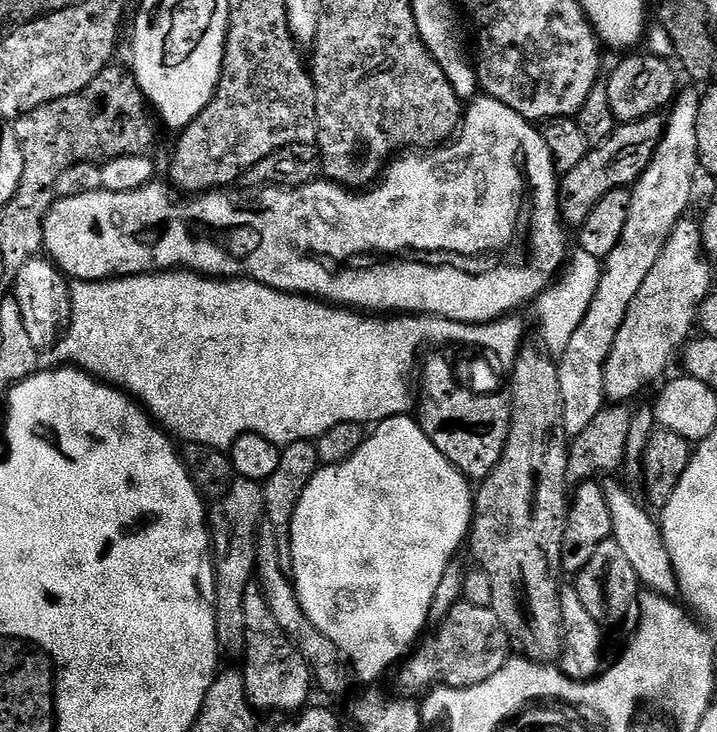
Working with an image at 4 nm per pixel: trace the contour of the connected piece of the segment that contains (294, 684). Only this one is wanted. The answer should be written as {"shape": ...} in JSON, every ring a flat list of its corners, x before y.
{"shape":[[252,581,246,588,246,597,243,603,246,611,246,640,245,655,243,657,242,671,246,682,246,694,248,701,252,703,253,709,257,713,263,712,288,712,284,714,296,714,309,703,308,695,314,692,314,681,309,664,299,654,297,647,290,642,290,638,282,631,282,626,275,621,274,614,271,613,270,606,266,602,264,591,257,581]]}

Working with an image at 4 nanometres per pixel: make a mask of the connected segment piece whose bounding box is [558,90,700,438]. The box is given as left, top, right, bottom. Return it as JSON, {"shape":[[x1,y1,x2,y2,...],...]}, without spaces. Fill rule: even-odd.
{"shape":[[681,91,670,105,666,116,664,137,660,139,658,150,650,166,630,191,630,215,626,218,626,227,622,230,622,239,618,246,602,262,598,290,582,326,574,330,574,338,559,357,558,382,562,382,562,418,569,437,583,434,586,426,598,418,606,406,604,387,606,386,606,364,614,338,638,294,646,274,654,270,654,262,662,254,676,223,685,215,688,203,692,200,692,187,698,177,698,110,700,109,700,92]]}

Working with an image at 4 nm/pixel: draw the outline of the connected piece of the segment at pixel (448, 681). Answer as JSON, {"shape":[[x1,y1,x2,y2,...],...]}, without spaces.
{"shape":[[461,602,432,631,419,641,414,654,409,655,406,663,399,669,400,684,408,691,405,693,416,694,412,692,432,685,445,688,478,686,486,682,486,678,494,678,494,674,498,674,498,670,502,670,502,666,510,658,508,635,492,607,483,608]]}

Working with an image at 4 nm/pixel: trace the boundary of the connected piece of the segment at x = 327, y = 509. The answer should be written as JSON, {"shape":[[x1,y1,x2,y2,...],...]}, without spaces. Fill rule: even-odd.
{"shape":[[405,414,382,420,375,425,373,432,376,433,373,436,371,433,365,439,358,454,354,454,354,458,341,464,330,464,318,469,314,478,306,486,298,502,298,510,294,510,294,518,290,525,292,531,290,575,296,585,298,598,302,602,302,610,306,610,306,618,310,618,310,622,314,622,314,626,318,626,318,630,322,630,322,634,326,634,326,638,330,638,330,642,338,646,338,650,350,665,355,679,357,676,364,684,372,684,375,680,382,679,387,674,388,668,395,669,413,651,417,641,425,635,430,624,431,604,438,591,438,584,446,573,448,564,457,555,455,552,463,544,465,547,472,531,474,515,474,488,468,477,463,476,447,458,440,455,438,446,430,442,430,438,420,429,419,423,411,415]]}

